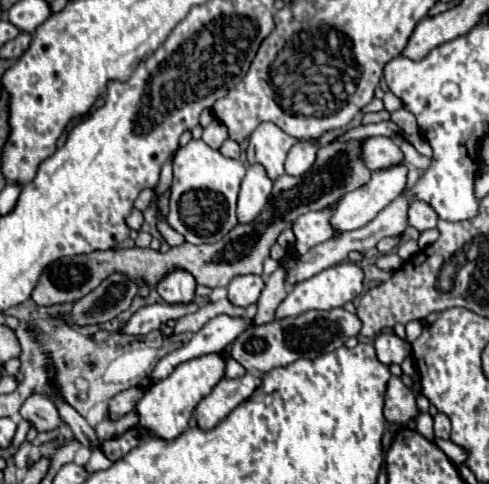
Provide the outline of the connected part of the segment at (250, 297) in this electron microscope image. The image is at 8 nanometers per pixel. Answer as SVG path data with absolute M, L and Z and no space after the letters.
M243 275L235 277L227 287L227 299L237 307L249 307L259 299L265 283L259 275Z

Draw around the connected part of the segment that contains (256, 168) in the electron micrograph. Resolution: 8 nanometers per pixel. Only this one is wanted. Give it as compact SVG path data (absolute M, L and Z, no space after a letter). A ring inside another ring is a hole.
M247 165L247 175L241 181L241 191L237 201L239 223L251 223L261 215L269 199L271 187L273 183L261 165Z

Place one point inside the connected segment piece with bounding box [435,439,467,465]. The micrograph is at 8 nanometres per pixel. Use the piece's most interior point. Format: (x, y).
(456, 454)

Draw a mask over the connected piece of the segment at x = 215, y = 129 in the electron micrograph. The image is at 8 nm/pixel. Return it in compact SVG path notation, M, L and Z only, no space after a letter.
M213 119L213 123L211 123L209 127L205 127L201 139L203 139L211 149L219 149L227 137L229 137L229 135L227 135L225 125L219 123L217 119Z

